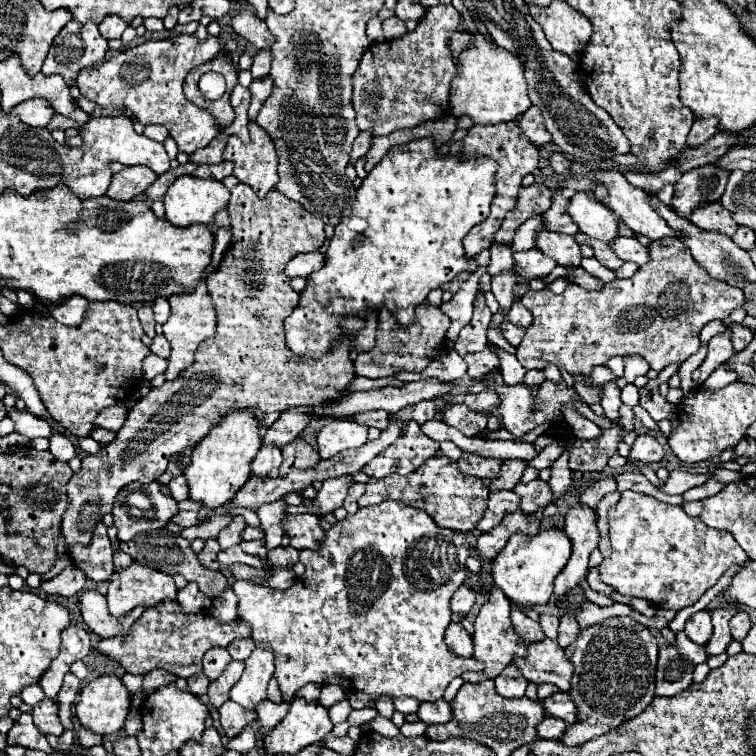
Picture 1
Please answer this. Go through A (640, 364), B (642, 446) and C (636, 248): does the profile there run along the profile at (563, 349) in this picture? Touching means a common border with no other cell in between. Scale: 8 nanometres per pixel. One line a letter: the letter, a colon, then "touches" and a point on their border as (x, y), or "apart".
A: touches (641, 357)
B: apart
C: touches (649, 257)

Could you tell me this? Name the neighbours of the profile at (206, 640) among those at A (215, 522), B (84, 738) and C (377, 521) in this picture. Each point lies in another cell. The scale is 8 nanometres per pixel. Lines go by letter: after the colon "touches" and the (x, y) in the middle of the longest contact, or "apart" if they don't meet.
A: apart
B: apart
C: touches (248, 624)

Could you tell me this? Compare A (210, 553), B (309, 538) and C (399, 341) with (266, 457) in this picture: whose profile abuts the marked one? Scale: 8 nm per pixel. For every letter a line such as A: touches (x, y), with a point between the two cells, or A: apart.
A: apart
B: apart
C: apart

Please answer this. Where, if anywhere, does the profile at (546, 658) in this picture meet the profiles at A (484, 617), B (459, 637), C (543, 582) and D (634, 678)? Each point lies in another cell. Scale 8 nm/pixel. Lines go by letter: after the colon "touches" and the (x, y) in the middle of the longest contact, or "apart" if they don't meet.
A: touches (521, 656)
B: apart
C: apart
D: touches (573, 667)

